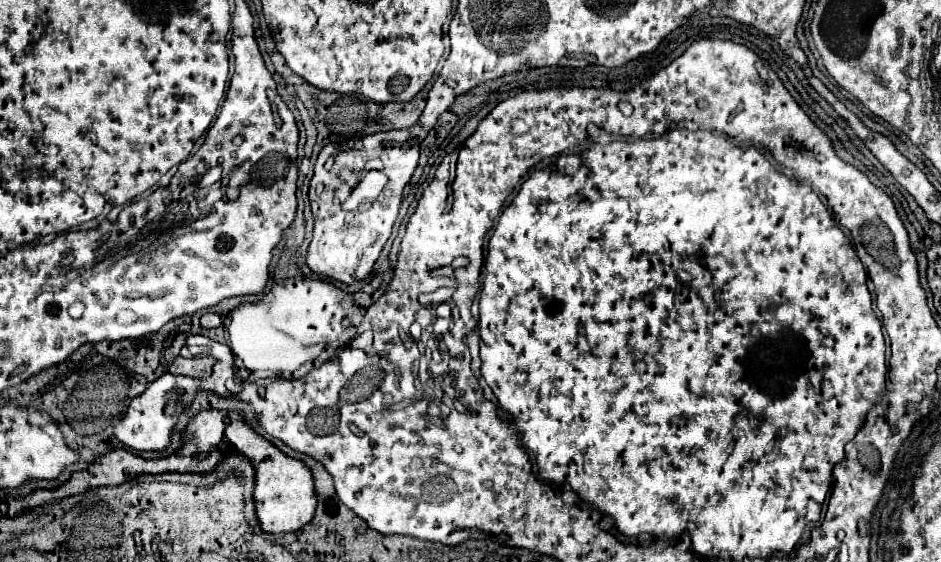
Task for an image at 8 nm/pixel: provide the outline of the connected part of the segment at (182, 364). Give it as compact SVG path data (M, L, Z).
M176 357L168 371L172 375L186 375L192 379L208 379L212 375L212 365L214 365L212 357L192 357L192 359Z

